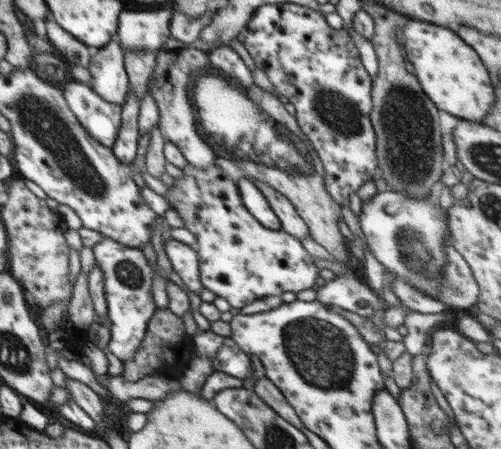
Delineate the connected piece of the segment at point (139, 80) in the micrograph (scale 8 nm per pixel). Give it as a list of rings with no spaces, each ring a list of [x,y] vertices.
[[[159,50],[124,53],[124,65],[129,85],[136,91],[139,101],[144,97],[149,78],[153,74],[156,55],[159,55]]]

